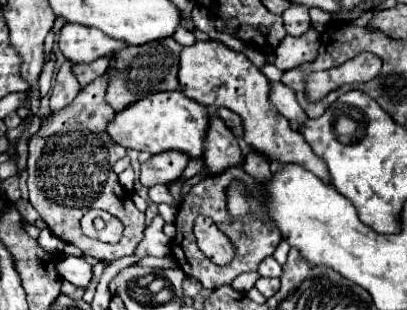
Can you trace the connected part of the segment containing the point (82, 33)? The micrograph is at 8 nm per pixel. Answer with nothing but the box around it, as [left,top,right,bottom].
[59,25,127,63]

